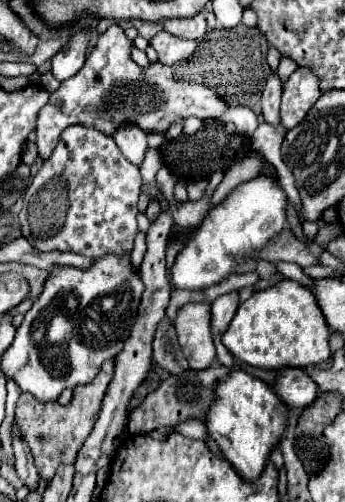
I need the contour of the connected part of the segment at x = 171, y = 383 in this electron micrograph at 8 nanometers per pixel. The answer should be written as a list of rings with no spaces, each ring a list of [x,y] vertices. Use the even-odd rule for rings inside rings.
[[[207,368],[207,370],[187,370],[179,376],[169,376],[167,380],[161,382],[159,390],[147,394],[143,404],[129,416],[129,432],[131,434],[149,434],[153,428],[161,426],[171,426],[175,428],[179,422],[185,418],[205,418],[207,406],[213,402],[213,386],[217,378],[227,376],[227,368]]]

